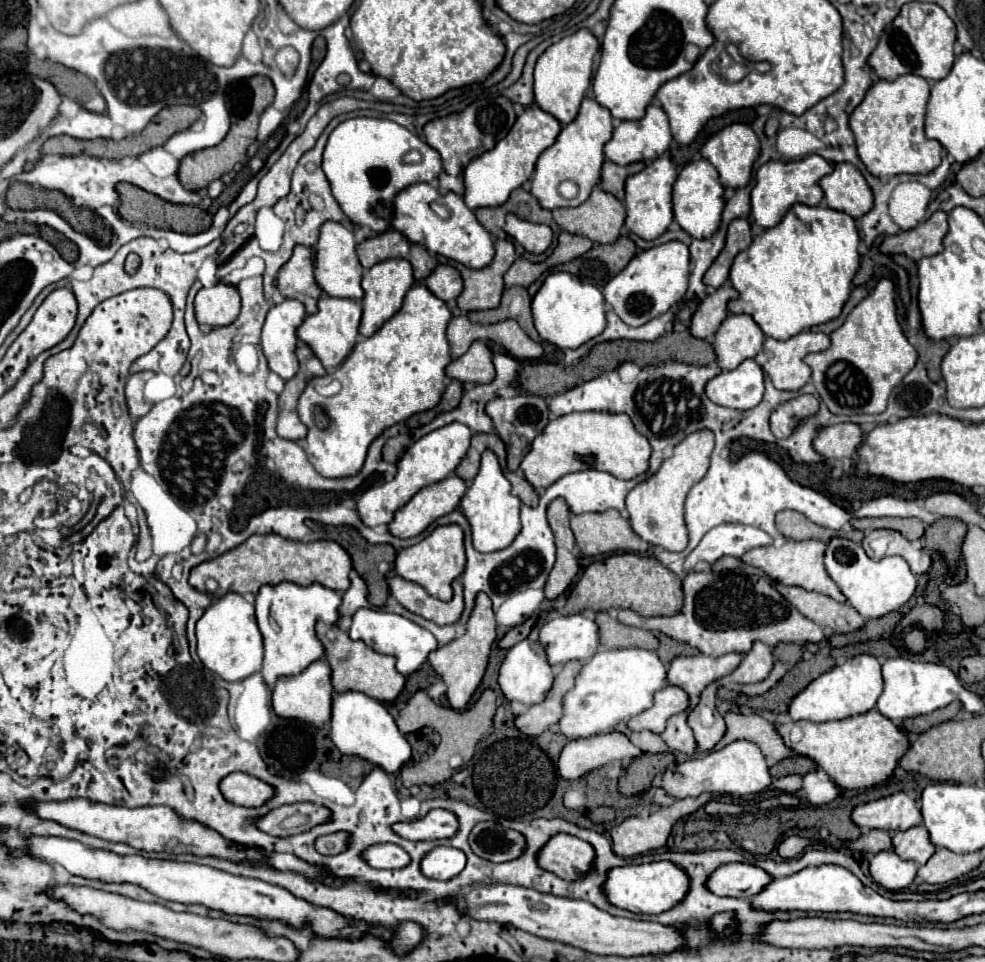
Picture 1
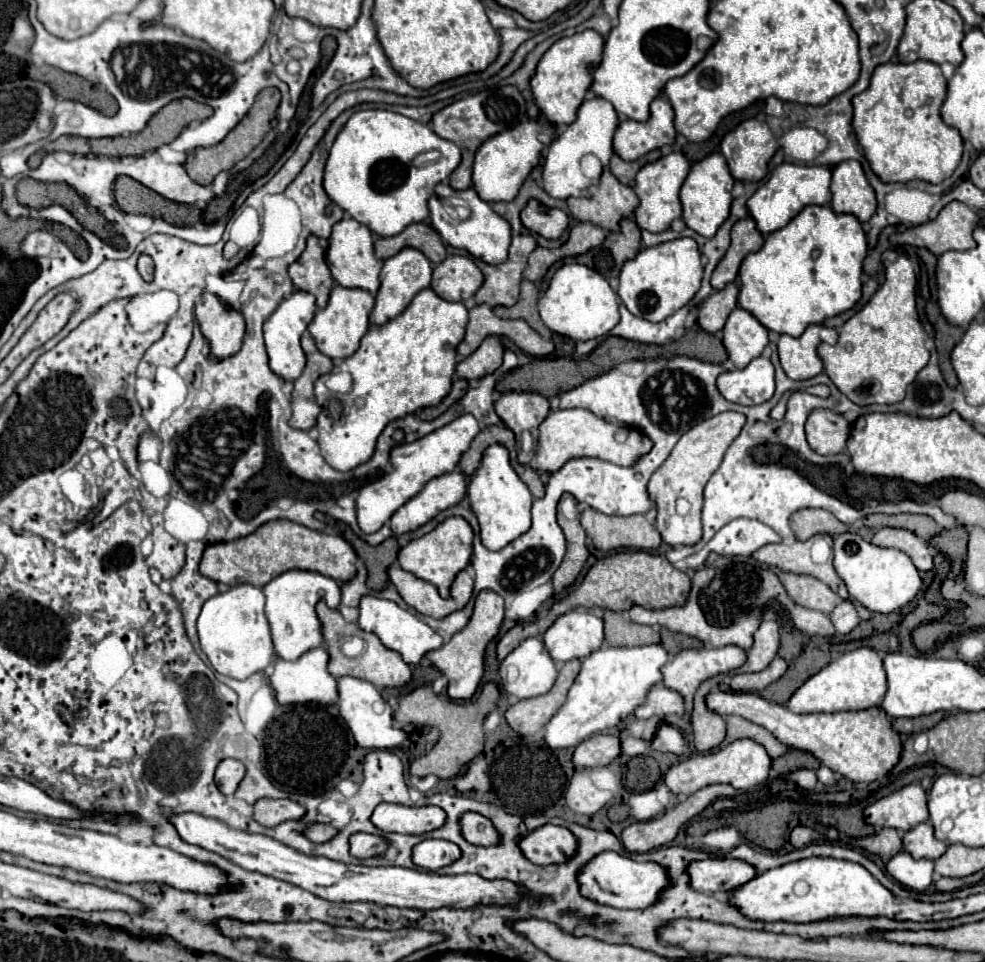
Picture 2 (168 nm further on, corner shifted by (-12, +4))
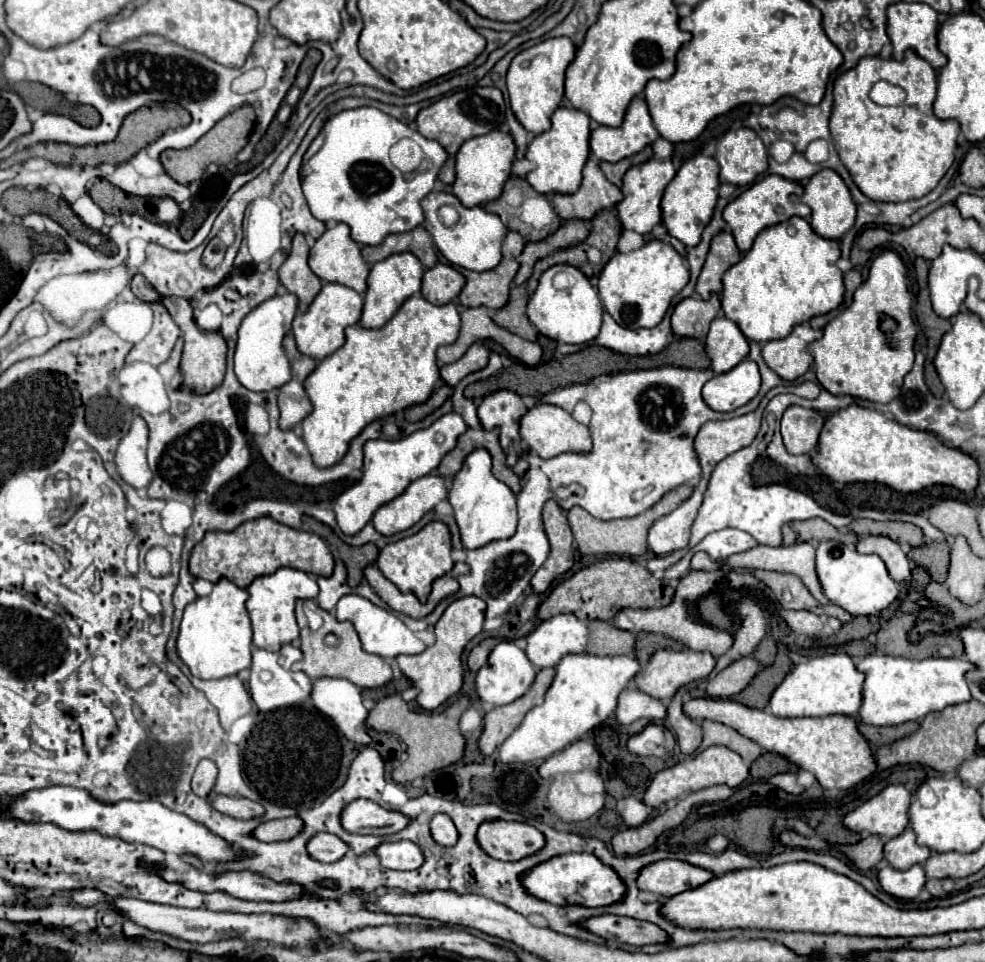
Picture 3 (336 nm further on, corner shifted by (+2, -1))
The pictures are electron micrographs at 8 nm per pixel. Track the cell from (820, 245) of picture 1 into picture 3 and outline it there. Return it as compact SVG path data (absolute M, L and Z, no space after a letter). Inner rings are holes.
M792 217L772 225L756 237L752 249L740 263L724 273L722 311L752 341L784 339L792 327L826 315L842 303L844 275L836 267L840 255L840 243L814 233L804 217Z

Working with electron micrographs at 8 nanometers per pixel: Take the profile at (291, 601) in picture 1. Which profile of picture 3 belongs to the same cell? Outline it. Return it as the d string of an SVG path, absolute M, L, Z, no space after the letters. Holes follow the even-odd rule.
M282 567L272 575L264 575L258 577L250 587L248 587L250 599L246 601L246 609L250 613L252 619L252 631L254 631L254 645L258 649L266 649L266 651L278 651L284 643L294 643L300 639L300 629L294 617L294 605L296 605L296 597L316 597L318 595L318 583L316 579L312 579L312 575L298 571L298 569L290 569L290 567Z

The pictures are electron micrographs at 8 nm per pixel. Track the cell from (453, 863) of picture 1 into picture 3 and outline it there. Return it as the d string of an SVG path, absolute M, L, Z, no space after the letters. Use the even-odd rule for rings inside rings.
M396 841L396 843L382 843L376 849L376 855L380 857L382 865L386 869L398 869L398 871L414 871L422 867L424 853L416 843L412 841Z

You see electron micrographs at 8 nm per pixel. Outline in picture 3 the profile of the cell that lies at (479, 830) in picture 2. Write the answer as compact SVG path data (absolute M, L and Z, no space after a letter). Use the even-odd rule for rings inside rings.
M434 815L430 821L430 829L432 829L432 837L438 845L442 847L452 847L452 843L456 843L456 839L460 835L456 835L456 825L452 823L452 819L448 819L448 815Z

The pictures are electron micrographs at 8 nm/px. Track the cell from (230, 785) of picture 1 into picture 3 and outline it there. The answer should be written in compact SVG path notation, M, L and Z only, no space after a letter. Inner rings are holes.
M202 759L198 763L194 779L192 779L192 791L198 797L210 797L214 785L216 785L216 777L218 777L218 767L210 759Z

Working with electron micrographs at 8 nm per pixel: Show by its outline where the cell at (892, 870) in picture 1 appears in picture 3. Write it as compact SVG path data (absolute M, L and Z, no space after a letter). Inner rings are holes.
M886 865L878 871L878 883L886 893L898 899L914 899L922 891L926 883L926 875L920 865L912 865L906 871L898 871Z

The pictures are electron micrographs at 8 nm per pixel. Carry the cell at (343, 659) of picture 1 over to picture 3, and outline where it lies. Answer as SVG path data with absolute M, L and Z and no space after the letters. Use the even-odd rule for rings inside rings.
M304 601L296 603L296 619L298 619L298 625L300 625L300 649L304 653L300 669L312 681L322 679L322 677L342 677L342 679L348 679L354 685L362 687L362 689L372 689L372 687L382 687L392 679L392 669L390 669L388 661L378 657L378 655L370 655L370 653L366 653L362 649L362 643L360 643L354 627L352 627L352 623L348 623L348 621L340 623L340 621L336 621L334 615L326 613L326 619L324 619L322 627L318 631L312 631L308 627L308 621L306 621L306 615L302 611L302 605L304 605ZM328 633L334 633L338 637L340 643L336 647L324 645L324 637Z

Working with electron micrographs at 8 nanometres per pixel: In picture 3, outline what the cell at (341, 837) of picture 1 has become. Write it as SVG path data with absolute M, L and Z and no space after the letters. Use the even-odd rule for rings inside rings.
M294 815L294 817L262 823L254 831L254 837L258 837L260 841L284 841L284 839L294 839L302 829L304 829L304 821Z

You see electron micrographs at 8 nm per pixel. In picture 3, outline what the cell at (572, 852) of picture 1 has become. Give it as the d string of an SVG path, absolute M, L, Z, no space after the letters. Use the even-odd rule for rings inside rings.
M488 821L478 829L478 843L494 859L516 861L540 851L544 835L528 823Z

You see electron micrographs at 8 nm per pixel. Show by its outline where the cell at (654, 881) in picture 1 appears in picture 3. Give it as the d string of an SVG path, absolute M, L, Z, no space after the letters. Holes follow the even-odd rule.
M566 853L552 857L546 863L536 865L522 877L522 885L526 891L542 901L554 905L582 905L582 907L606 907L612 903L620 903L626 895L626 885L612 871L612 867L600 863L592 853Z

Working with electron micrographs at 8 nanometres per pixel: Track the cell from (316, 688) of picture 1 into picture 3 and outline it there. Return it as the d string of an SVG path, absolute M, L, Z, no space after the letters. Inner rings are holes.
M284 645L280 651L270 653L264 649L254 649L252 653L252 667L250 667L250 695L256 703L256 707L260 711L274 711L280 707L290 707L290 705L298 705L302 701L306 701L312 693L312 679L308 675L304 675L304 671L296 671L294 663L298 663L302 659L302 651L298 649L298 645Z

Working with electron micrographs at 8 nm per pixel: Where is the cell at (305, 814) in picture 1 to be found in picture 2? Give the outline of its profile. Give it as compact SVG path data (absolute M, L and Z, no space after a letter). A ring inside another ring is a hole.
M260 798L254 802L254 814L252 818L260 822L262 826L276 826L280 822L300 818L304 814L304 808L292 800L272 800L272 798Z

